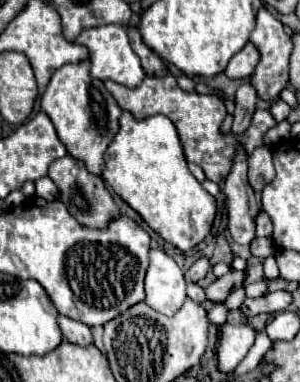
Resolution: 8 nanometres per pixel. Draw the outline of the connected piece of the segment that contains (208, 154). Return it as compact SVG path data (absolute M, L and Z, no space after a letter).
M168 75L168 77L146 77L142 81L140 87L136 89L128 89L128 87L122 87L114 81L106 81L106 89L112 93L112 97L116 99L116 103L134 115L134 119L142 121L146 117L152 117L156 113L160 115L166 115L176 131L178 131L178 137L182 141L182 147L184 147L184 155L188 161L200 165L206 173L206 177L214 183L222 183L226 179L226 175L230 173L230 167L232 167L232 161L234 161L234 155L240 149L246 151L246 155L250 155L256 147L262 147L262 137L268 129L272 129L276 125L274 117L270 115L270 111L264 111L264 109L258 109L252 117L252 123L250 127L242 133L242 135L234 135L234 133L222 133L220 131L220 125L224 121L224 115L226 115L226 109L222 105L222 101L216 97L216 95L198 95L198 93L184 93L174 75Z

